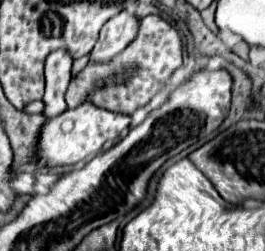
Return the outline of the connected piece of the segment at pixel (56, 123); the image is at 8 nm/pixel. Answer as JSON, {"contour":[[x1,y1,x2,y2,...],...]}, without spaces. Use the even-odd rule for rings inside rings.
{"contour":[[84,103,84,105,76,107,76,109,68,109,64,113,60,113,58,117,52,117,52,119,48,119,44,123,40,143,38,143,38,159,40,161,46,159,48,167,80,163,80,161,90,159,96,153,100,153,102,145,108,139,118,139,126,131,128,123,130,123,128,115,98,109,92,103]]}

